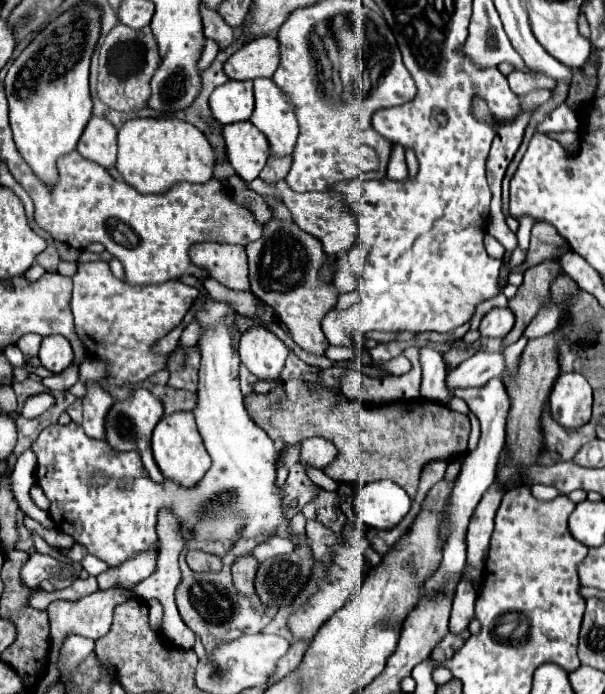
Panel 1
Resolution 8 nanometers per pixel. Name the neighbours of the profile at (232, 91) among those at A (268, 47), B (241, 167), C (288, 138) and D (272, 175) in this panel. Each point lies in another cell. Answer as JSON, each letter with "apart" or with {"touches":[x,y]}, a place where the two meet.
{"A":{"touches":[240,79]},"B":{"touches":[235,121]},"C":{"touches":[254,100]},"D":"apart"}

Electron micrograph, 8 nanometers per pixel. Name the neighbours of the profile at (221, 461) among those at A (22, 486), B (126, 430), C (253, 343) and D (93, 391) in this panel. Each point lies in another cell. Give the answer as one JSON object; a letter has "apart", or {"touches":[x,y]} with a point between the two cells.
{"A":{"touches":[35,464]},"B":{"touches":[140,458]},"C":{"touches":[238,349]},"D":{"touches":[90,435]}}

